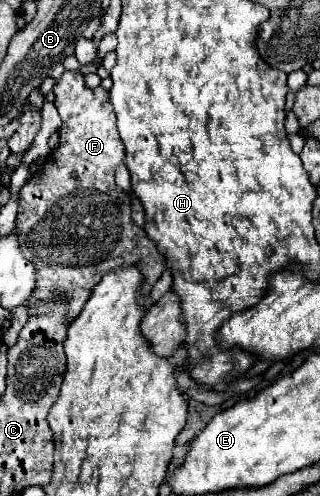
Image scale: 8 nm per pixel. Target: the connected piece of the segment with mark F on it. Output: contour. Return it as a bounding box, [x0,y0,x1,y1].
[18,71,166,321]

